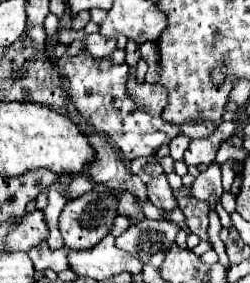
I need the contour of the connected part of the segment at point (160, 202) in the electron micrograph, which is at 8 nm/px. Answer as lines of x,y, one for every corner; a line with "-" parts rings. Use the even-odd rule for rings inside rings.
164,173
158,175
156,179
152,179
146,187
148,187
148,197
150,197
150,201
152,201
158,209
172,211
172,209
178,207
176,199
174,199
174,191
170,189
168,179
166,179

